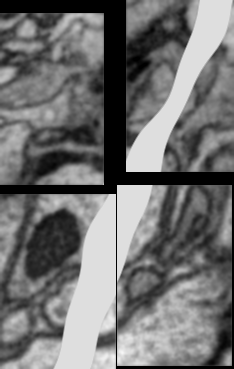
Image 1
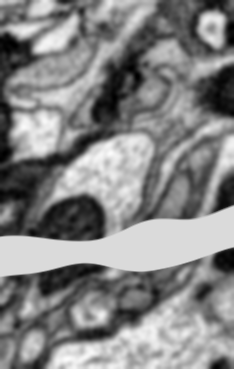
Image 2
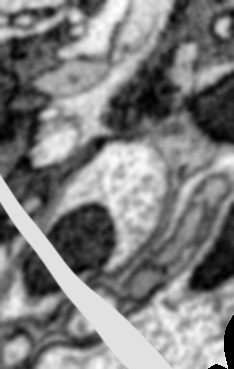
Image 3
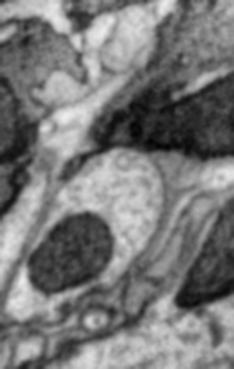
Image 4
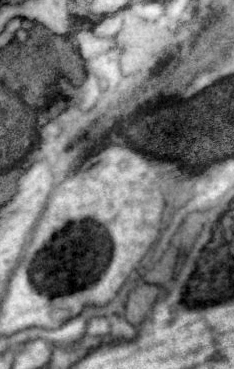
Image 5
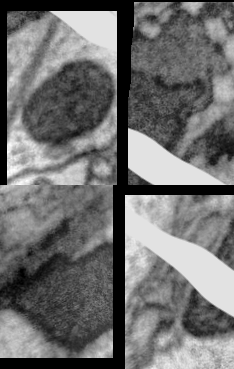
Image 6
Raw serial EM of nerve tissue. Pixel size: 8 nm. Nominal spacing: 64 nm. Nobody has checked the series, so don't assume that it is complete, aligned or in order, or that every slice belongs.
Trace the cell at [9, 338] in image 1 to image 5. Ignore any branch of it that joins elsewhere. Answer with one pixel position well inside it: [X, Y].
[34, 355]

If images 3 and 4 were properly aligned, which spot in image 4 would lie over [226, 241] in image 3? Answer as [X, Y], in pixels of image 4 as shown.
[213, 253]

